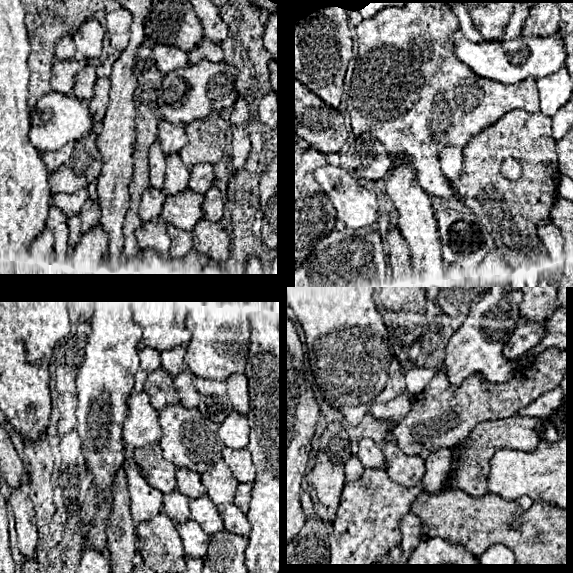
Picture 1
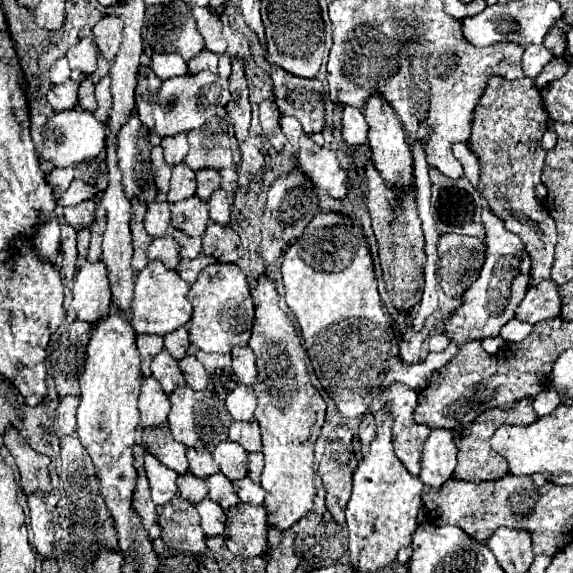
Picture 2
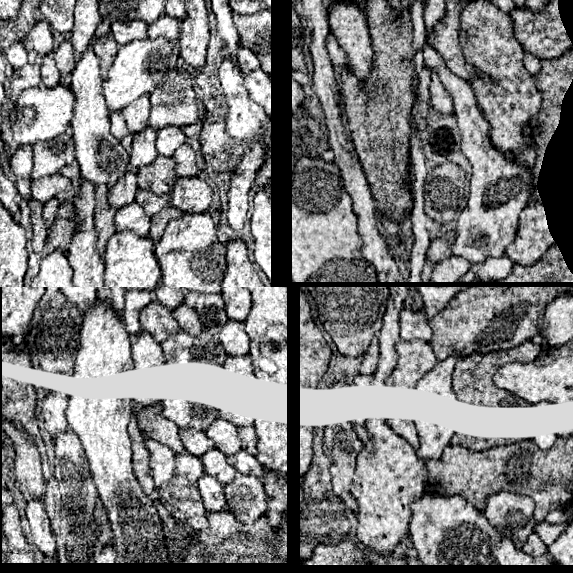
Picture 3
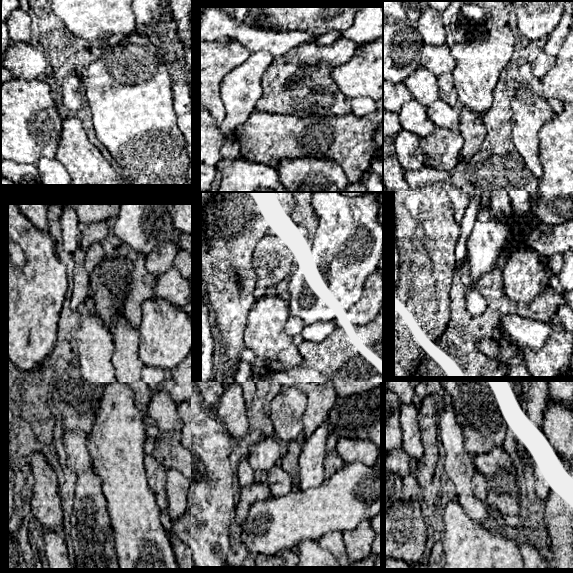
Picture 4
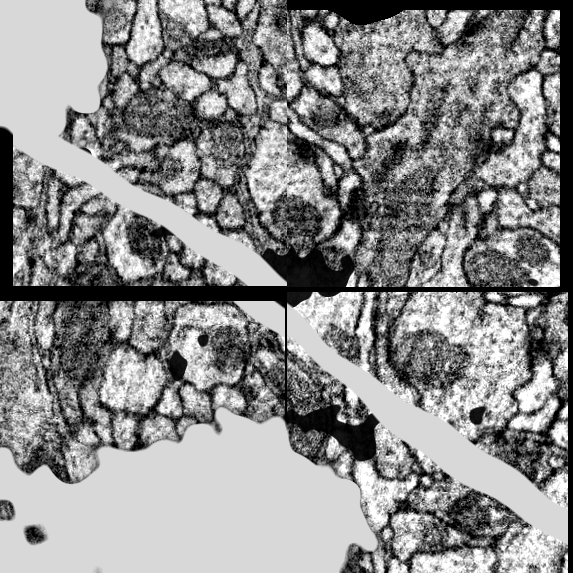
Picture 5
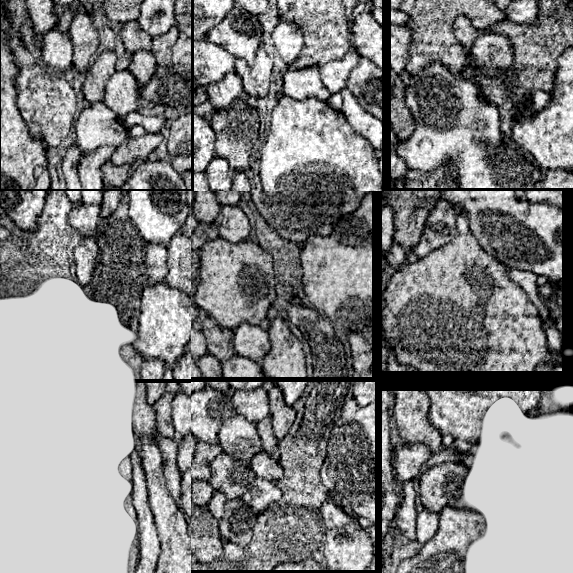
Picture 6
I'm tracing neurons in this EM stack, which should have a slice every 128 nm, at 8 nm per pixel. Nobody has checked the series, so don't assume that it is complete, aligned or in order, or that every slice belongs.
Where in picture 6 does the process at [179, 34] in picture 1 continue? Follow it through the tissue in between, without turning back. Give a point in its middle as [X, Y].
[241, 33]

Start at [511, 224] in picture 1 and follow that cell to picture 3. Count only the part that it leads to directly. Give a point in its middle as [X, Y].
[508, 97]

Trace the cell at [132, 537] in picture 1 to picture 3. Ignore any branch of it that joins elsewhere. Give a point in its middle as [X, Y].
[141, 453]

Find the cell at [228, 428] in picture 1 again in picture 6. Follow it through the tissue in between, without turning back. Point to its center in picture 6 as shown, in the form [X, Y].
[240, 372]

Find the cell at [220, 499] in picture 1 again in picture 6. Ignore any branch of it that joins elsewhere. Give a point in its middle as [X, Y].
[238, 438]

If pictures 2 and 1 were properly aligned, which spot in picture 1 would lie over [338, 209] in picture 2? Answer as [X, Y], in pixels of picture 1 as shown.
[351, 231]

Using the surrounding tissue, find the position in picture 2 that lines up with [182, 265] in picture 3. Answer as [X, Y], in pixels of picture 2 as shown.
[214, 314]

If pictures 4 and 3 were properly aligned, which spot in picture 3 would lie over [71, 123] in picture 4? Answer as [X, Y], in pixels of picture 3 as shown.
[242, 256]

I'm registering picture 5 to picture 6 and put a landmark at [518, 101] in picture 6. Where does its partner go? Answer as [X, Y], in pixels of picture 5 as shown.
[475, 126]

